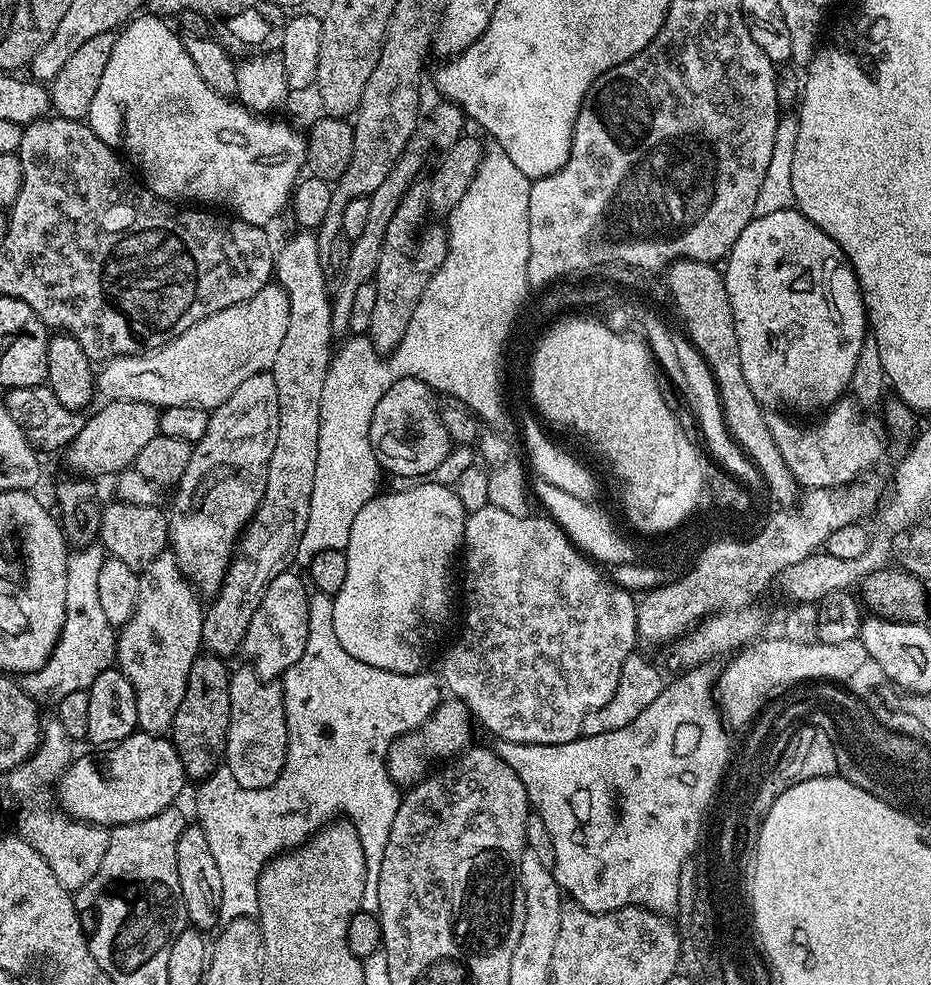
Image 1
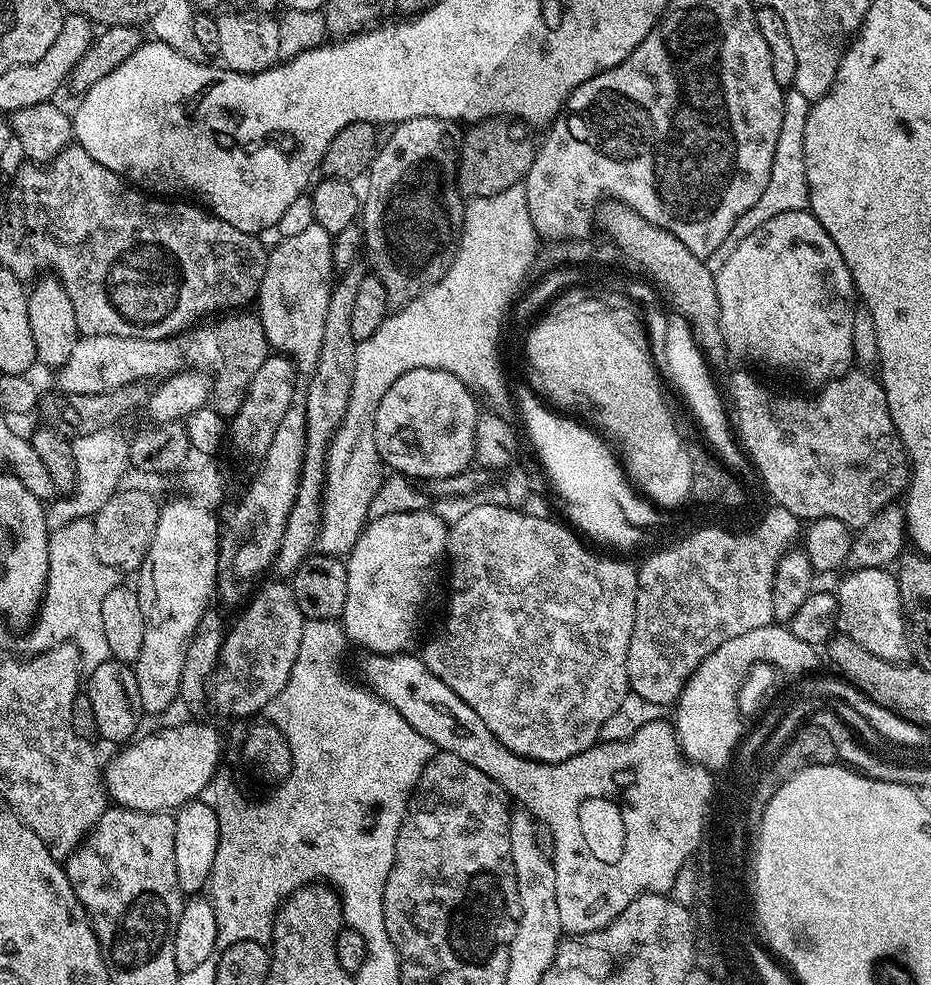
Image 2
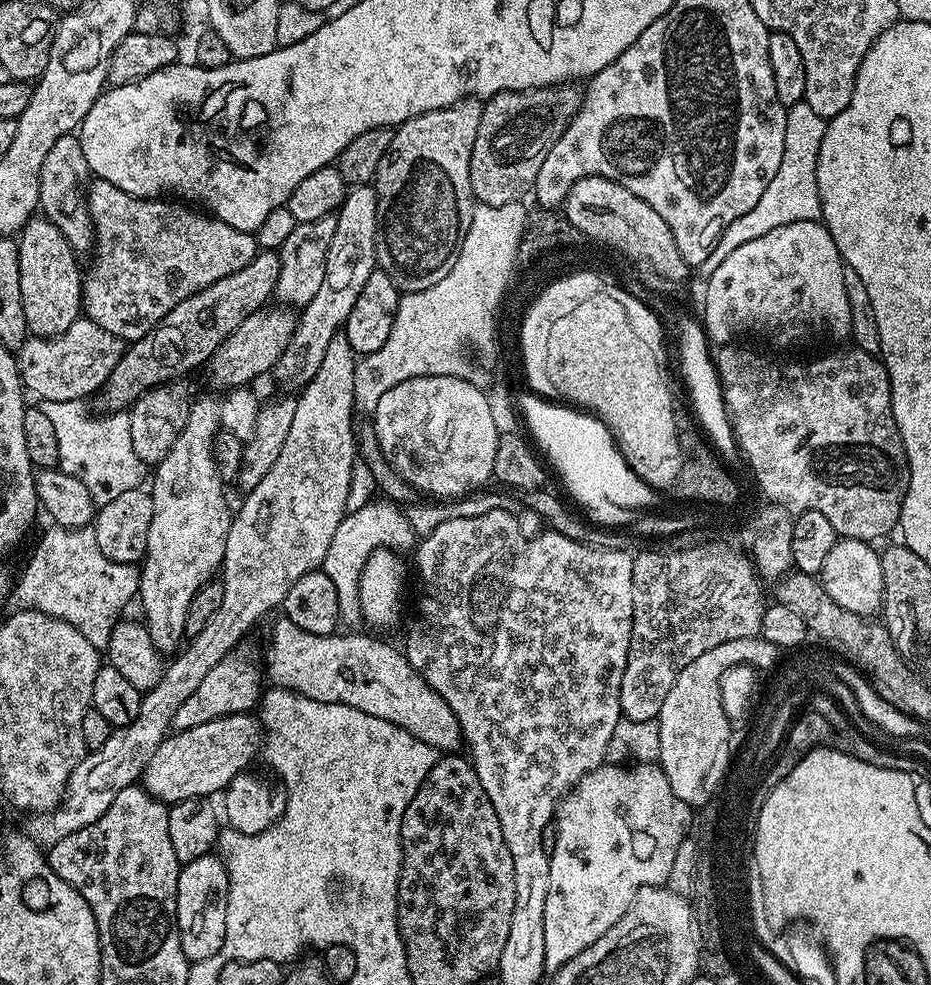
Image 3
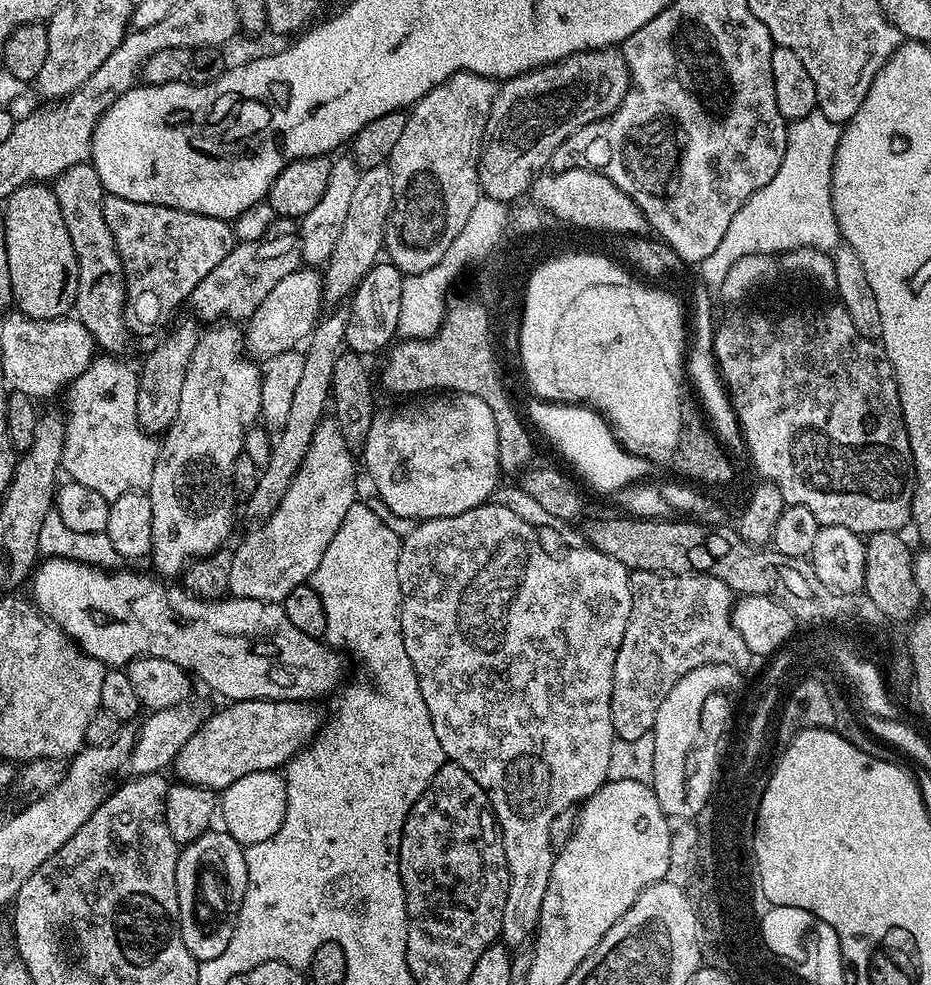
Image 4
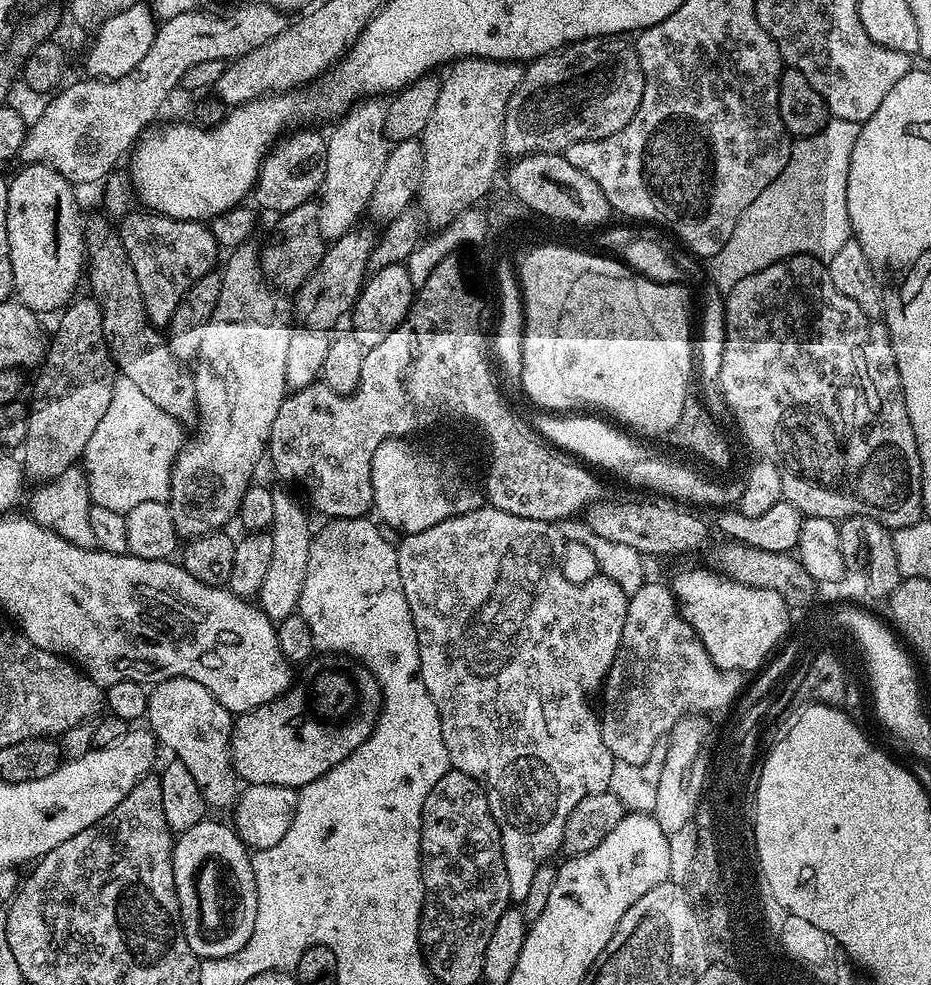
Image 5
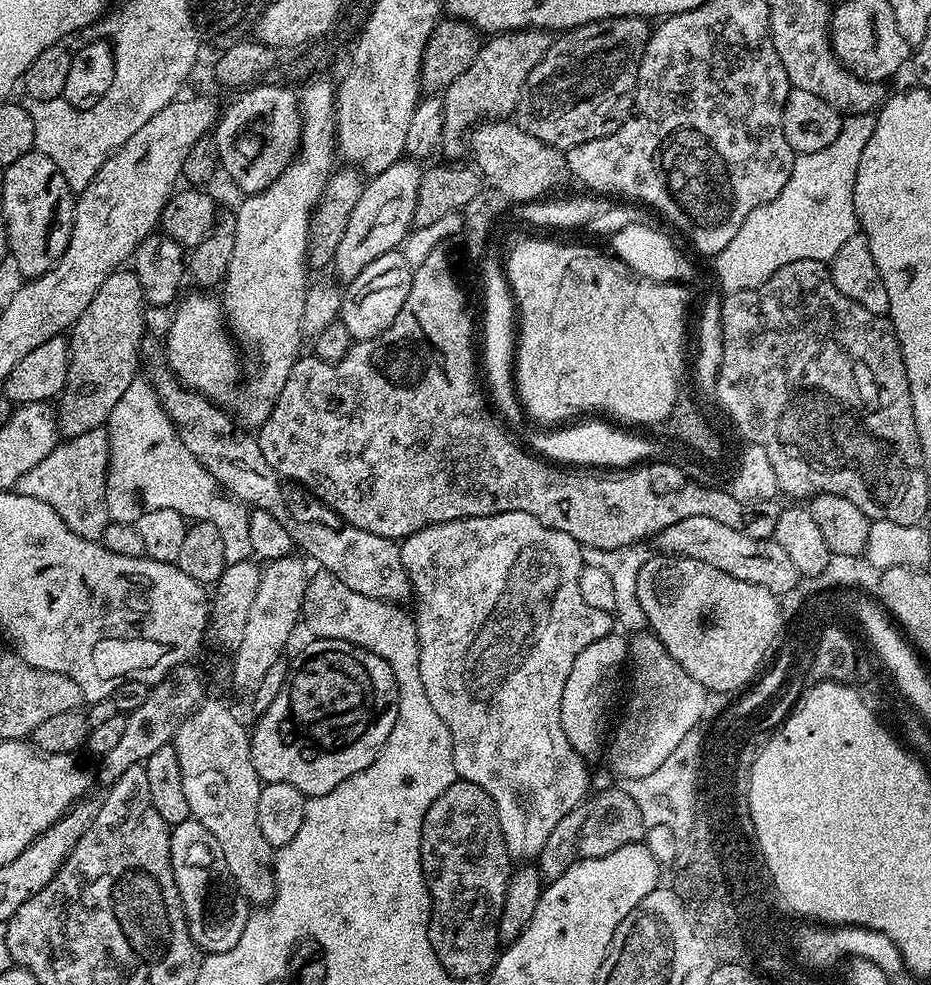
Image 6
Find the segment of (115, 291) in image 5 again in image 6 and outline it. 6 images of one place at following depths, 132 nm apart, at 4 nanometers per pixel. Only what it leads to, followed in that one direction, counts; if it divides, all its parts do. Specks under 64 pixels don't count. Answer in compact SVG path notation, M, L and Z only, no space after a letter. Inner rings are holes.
M164 370L154 380L154 387L186 450L190 450L190 454L198 458L205 472L216 479L216 483L227 495L239 500L249 509L257 508L266 510L266 514L274 514L274 518L278 518L278 522L286 526L293 545L313 565L321 564L324 572L334 574L338 582L346 582L350 590L358 590L358 594L366 594L366 598L375 600L405 602L404 600L413 599L412 583L402 562L400 544L397 541L378 538L378 534L357 528L344 526L339 532L332 524L319 524L316 520L295 520L288 509L288 500L284 497L285 485L282 478L274 470L274 466L266 462L260 441L251 431L243 427L235 428L231 418L220 409L223 407L219 403L197 392L187 391L171 371Z

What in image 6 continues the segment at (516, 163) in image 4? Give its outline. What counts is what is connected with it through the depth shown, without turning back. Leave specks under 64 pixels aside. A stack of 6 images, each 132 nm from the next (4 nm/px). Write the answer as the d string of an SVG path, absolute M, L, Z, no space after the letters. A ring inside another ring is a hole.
M642 16L606 18L559 33L542 62L530 70L516 103L514 123L561 150L614 134L633 111L638 66L649 35L649 21Z

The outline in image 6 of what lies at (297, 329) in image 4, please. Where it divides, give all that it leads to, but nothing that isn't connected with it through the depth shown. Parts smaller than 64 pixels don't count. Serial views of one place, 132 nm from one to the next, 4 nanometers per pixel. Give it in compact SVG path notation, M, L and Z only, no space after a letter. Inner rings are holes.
M401 158L397 164L386 166L386 170L382 170L365 183L362 198L358 198L358 206L354 206L354 211L350 214L346 234L342 234L342 242L338 242L334 269L336 268L337 274L341 276L341 278L339 277L341 281L349 282L358 278L358 274L362 274L362 270L366 266L370 266L370 262L374 262L374 258L382 258L382 254L397 251L403 245L409 232L412 231L414 206L418 202L418 182L422 171L421 165L416 164L419 163L408 158Z

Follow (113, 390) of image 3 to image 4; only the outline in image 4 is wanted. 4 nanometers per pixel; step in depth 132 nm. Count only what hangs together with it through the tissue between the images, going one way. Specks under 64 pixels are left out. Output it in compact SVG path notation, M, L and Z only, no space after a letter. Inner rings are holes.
M288 232L281 236L269 235L263 240L255 240L249 244L237 243L230 254L198 282L198 286L192 291L190 305L197 312L195 315L201 321L208 322L244 322L252 317L254 310L262 306L266 294L286 278L286 274L294 274L301 267L300 237Z

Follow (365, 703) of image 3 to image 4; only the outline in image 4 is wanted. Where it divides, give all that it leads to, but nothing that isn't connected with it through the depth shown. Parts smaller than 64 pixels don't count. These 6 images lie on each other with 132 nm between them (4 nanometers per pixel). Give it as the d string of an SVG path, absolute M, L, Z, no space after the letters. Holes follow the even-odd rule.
M48 558L35 569L31 577L32 596L35 607L43 612L49 620L52 620L60 629L79 644L88 656L100 660L105 666L126 666L131 660L141 656L157 656L163 660L169 660L177 664L179 668L191 674L197 681L209 684L214 691L228 702L237 700L307 700L315 701L315 696L324 696L332 692L340 684L344 676L344 664L340 661L341 653L335 647L329 646L323 639L307 636L286 618L286 610L276 602L266 600L238 600L235 598L221 598L218 600L201 600L199 596L185 590L183 587L171 588L171 583L157 578L155 575L147 576L144 572L128 572L129 570L105 570L93 568L91 564L83 564L77 560L66 560L63 558Z

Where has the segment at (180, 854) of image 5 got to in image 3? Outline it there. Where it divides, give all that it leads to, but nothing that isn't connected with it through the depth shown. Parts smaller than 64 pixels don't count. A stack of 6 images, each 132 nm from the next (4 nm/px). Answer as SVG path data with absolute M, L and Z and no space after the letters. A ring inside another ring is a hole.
M209 854L187 861L180 869L176 895L176 925L182 942L182 954L189 962L205 960L222 950L226 938L228 871L219 855Z

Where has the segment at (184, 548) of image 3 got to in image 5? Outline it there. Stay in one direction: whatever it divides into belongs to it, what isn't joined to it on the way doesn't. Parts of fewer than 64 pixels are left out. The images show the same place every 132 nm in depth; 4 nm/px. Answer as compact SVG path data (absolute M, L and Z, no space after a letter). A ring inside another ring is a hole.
M249 242L239 244L231 249L228 265L222 268L220 281L222 290L218 294L218 306L214 306L214 314L210 314L210 322L206 322L206 330L202 334L202 346L198 346L196 359L194 361L194 390L196 391L196 410L198 413L198 423L195 425L196 433L189 435L180 448L180 453L176 455L176 461L172 467L172 477L168 479L168 509L172 511L174 526L177 537L191 538L201 536L207 532L218 532L225 527L224 523L228 519L235 517L240 511L242 494L253 483L256 467L260 464L260 459L265 459L268 450L268 439L270 438L270 426L274 426L274 417L278 415L278 406L282 406L286 393L289 391L286 382L286 353L290 347L290 334L294 327L293 313L290 311L290 304L283 300L281 293L271 287L264 279L264 271L260 269L260 253L257 245Z

